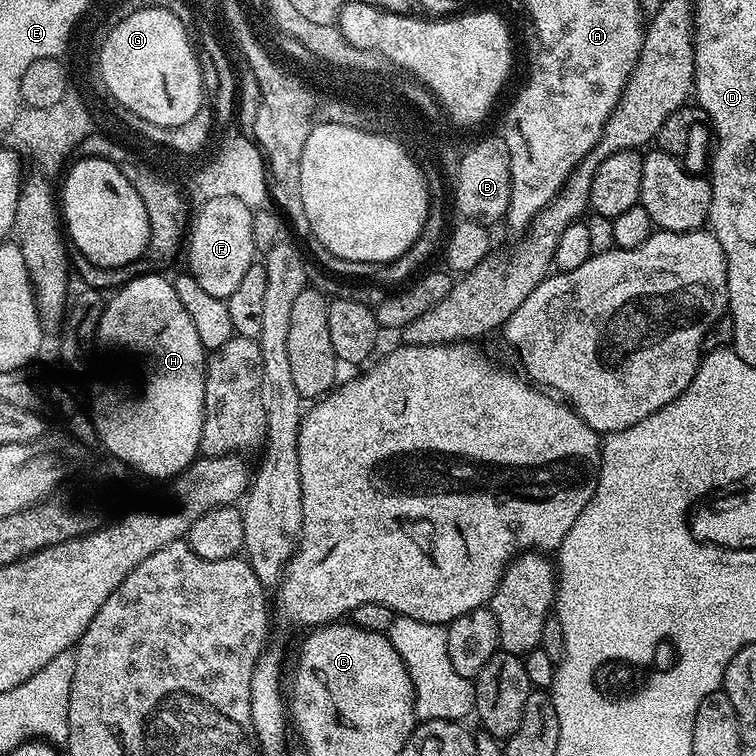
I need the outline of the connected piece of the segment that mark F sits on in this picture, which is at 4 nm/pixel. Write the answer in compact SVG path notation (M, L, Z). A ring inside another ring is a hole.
M231 194L206 201L202 204L200 215L196 217L198 223L194 228L194 235L186 243L187 271L208 293L214 294L214 298L227 300L230 294L234 294L238 282L242 282L246 270L250 270L257 259L252 213L245 202Z

